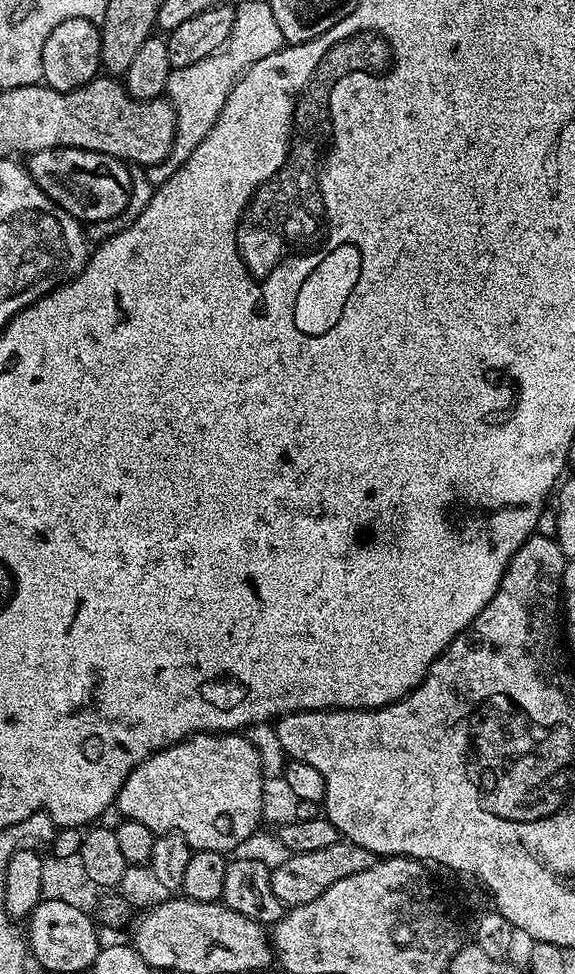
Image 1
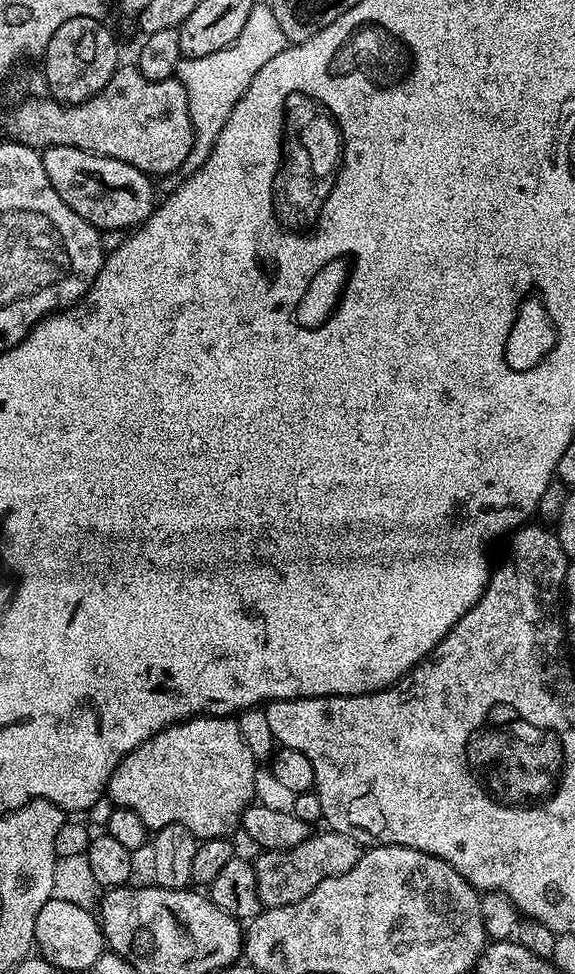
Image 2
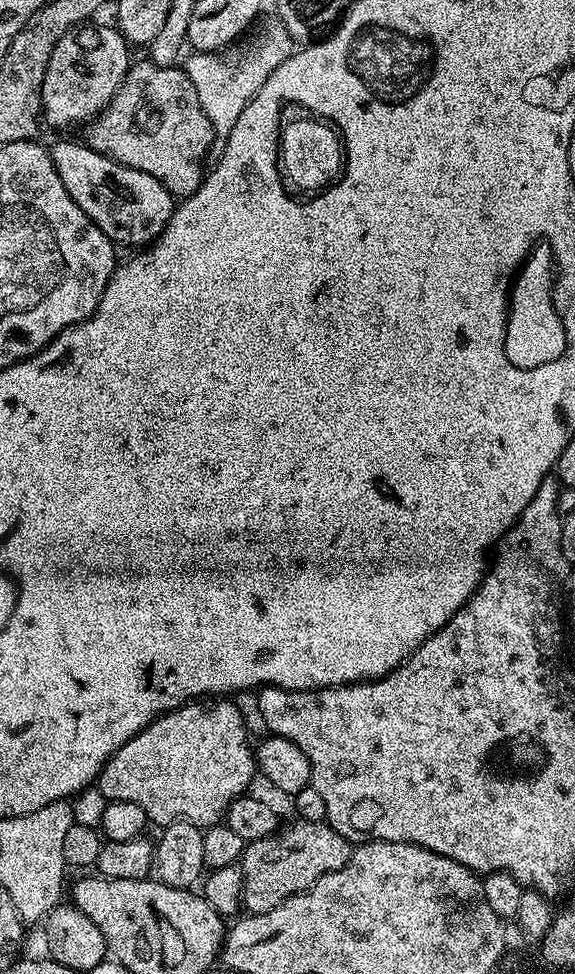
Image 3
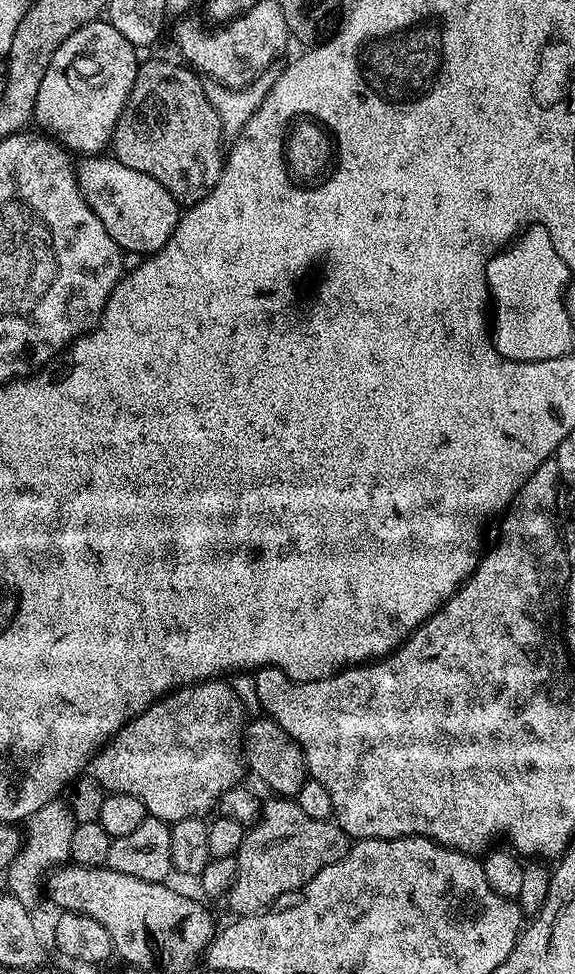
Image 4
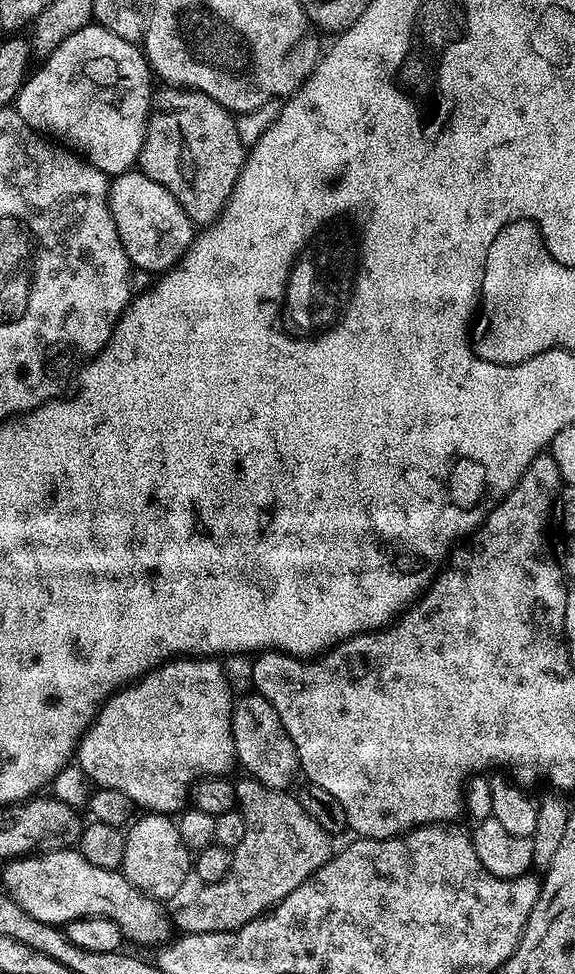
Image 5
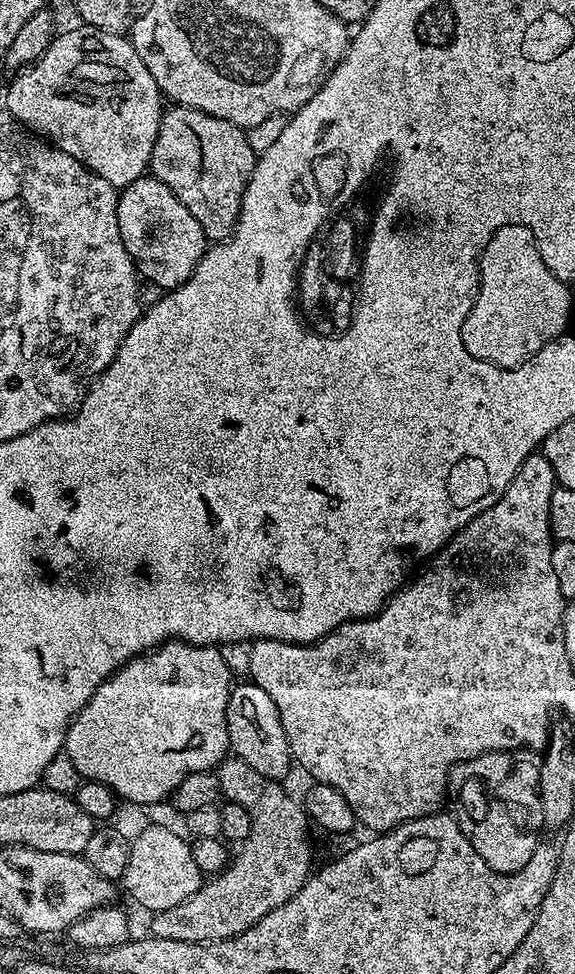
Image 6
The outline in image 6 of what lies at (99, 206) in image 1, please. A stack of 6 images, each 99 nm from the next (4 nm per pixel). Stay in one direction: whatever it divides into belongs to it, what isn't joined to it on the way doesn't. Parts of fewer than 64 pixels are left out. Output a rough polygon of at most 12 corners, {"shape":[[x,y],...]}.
{"shape":[[151,174],[119,189],[118,230],[137,273],[185,284],[204,231]]}

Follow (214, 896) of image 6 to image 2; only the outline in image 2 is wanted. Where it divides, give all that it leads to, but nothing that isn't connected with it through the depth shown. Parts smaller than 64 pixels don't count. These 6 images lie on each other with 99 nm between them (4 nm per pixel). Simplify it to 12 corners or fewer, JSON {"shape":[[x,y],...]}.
{"shape":[[313,831],[254,863],[265,909],[302,902],[357,864],[360,841]]}

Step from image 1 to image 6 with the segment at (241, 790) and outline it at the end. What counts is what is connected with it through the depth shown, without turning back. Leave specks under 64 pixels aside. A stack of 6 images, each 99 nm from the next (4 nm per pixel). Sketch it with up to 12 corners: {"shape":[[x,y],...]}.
{"shape":[[167,640],[94,690],[63,755],[165,803],[229,755],[232,671]]}

